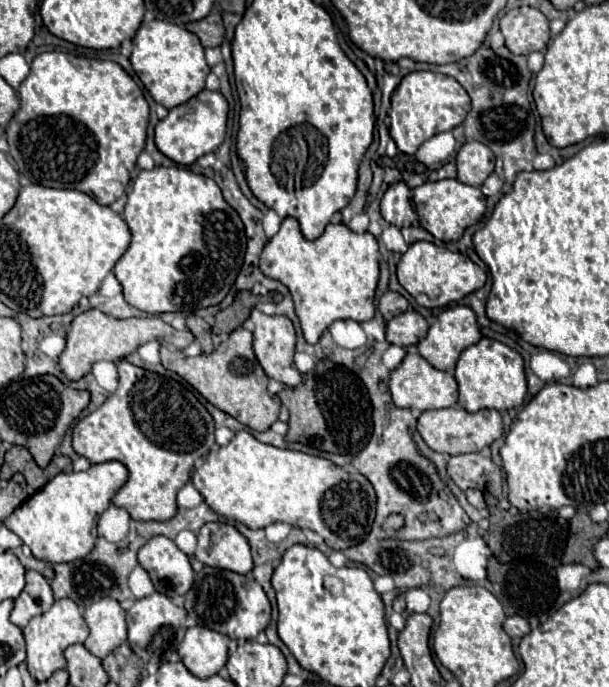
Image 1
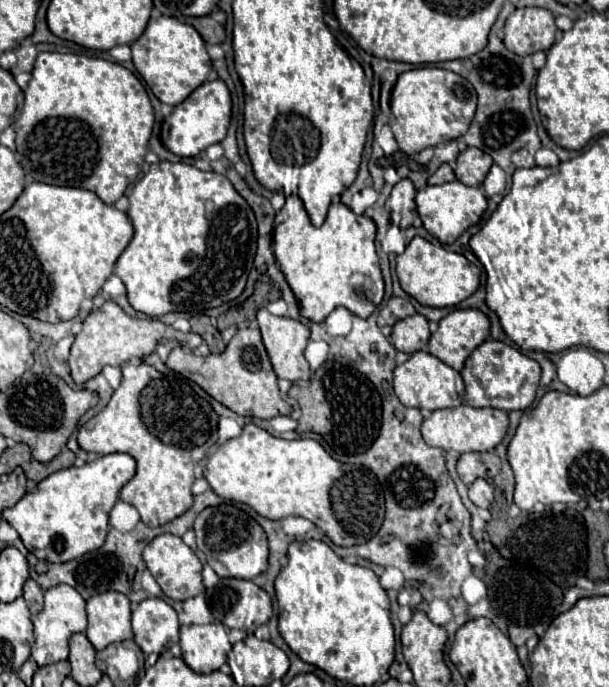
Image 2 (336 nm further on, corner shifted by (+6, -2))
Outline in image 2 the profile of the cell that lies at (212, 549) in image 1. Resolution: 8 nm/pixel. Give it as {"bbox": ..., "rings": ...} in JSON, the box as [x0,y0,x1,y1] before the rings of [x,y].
{"bbox":[194,504,268,580],"rings":[[[220,504],[202,510],[194,522],[198,550],[204,552],[206,562],[220,578],[252,580],[268,566],[268,540],[256,520],[234,504]]]}

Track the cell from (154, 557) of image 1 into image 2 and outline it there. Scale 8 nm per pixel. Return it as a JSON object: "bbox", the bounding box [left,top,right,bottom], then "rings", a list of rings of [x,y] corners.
{"bbox":[142,534,204,600],"rings":[[[160,534],[156,536],[142,552],[146,568],[150,570],[150,574],[156,578],[156,582],[160,584],[162,592],[172,598],[172,600],[186,600],[192,596],[198,596],[204,586],[202,586],[202,562],[198,560],[198,556],[174,534]]]}

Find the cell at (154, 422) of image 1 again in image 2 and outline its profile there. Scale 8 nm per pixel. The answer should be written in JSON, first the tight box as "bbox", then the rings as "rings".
{"bbox":[78,364,218,526],"rings":[[[122,364],[122,382],[114,390],[108,406],[90,418],[78,430],[78,446],[86,452],[94,454],[110,454],[110,452],[126,452],[136,460],[136,474],[124,488],[120,490],[120,498],[132,504],[140,520],[146,526],[162,526],[180,514],[184,514],[192,506],[192,492],[190,486],[194,482],[194,466],[206,456],[206,452],[216,444],[218,434],[218,414],[198,396],[192,382],[180,374],[160,374],[148,364]]]}

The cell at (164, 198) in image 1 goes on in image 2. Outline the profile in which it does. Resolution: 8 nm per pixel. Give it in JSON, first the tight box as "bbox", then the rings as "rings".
{"bbox":[114,161,256,316],"rings":[[[160,161],[158,164],[152,164],[150,170],[144,174],[144,178],[140,178],[130,194],[128,194],[130,206],[128,206],[128,218],[134,226],[134,238],[130,240],[130,244],[126,246],[126,250],[120,254],[120,258],[116,260],[114,266],[114,274],[124,282],[126,290],[128,290],[128,302],[134,310],[144,312],[148,316],[162,316],[168,312],[188,312],[188,314],[200,314],[208,308],[220,306],[224,302],[230,302],[234,298],[238,298],[246,286],[246,278],[250,274],[252,262],[254,262],[254,254],[256,254],[256,218],[254,212],[250,210],[250,206],[246,204],[246,200],[234,190],[234,186],[230,184],[230,180],[222,174],[216,172],[200,172],[198,168],[185,162],[169,162]]]}

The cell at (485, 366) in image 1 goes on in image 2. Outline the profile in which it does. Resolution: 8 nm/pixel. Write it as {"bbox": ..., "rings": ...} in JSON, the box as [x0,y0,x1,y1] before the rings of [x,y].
{"bbox":[462,340,540,410],"rings":[[[486,340],[482,342],[466,360],[462,368],[464,378],[464,400],[472,408],[498,408],[498,410],[524,410],[534,402],[538,380],[540,380],[540,366],[532,358],[524,356],[516,348],[498,342],[498,340]]]}

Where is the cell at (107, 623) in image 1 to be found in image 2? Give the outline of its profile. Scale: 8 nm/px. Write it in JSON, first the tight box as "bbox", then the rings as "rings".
{"bbox":[86,592,132,650],"rings":[[[102,592],[86,602],[88,630],[86,636],[96,650],[108,644],[132,638],[130,600],[118,592]]]}

